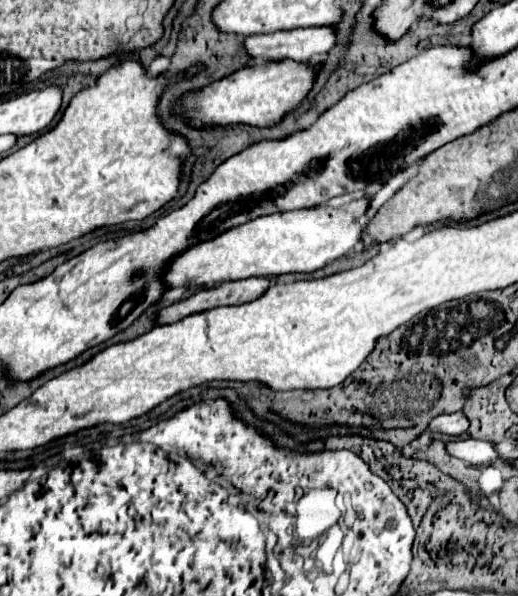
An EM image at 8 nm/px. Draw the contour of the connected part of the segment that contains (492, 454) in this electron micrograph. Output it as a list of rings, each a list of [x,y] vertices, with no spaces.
[[[472,438],[446,442],[446,452],[454,458],[460,458],[466,466],[484,466],[492,464],[498,458],[498,452],[492,442],[472,440]]]

